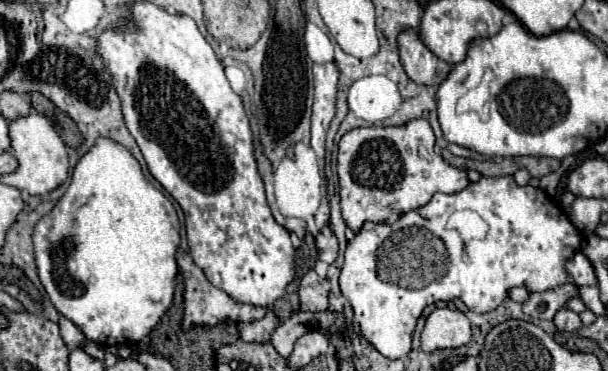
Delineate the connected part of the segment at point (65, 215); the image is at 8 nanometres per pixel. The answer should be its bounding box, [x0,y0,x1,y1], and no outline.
[32,139,180,347]

